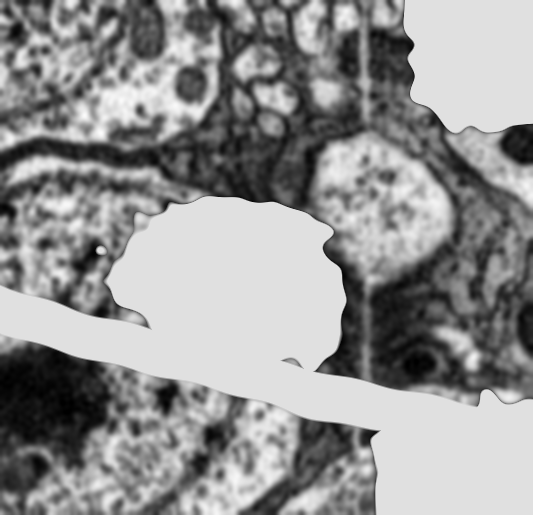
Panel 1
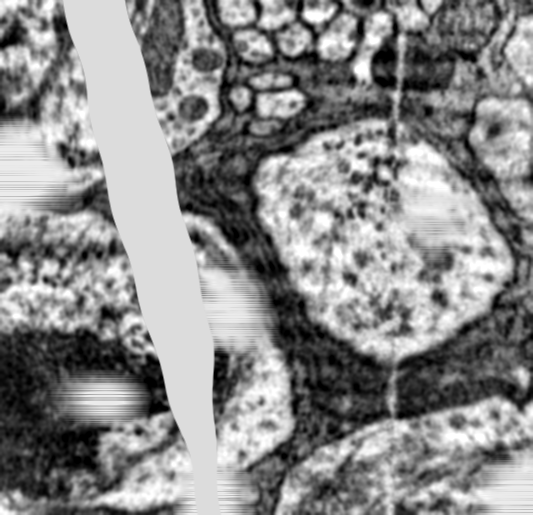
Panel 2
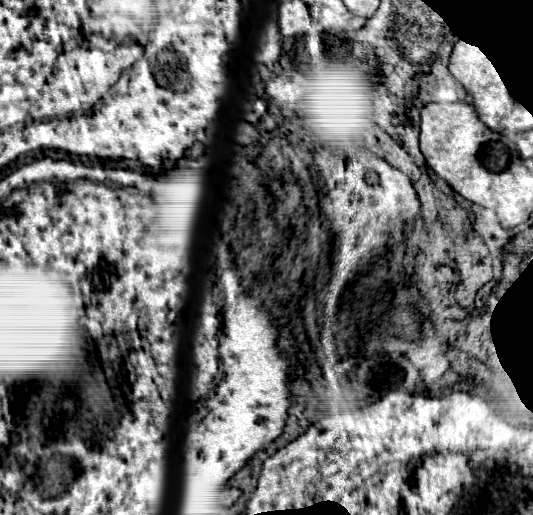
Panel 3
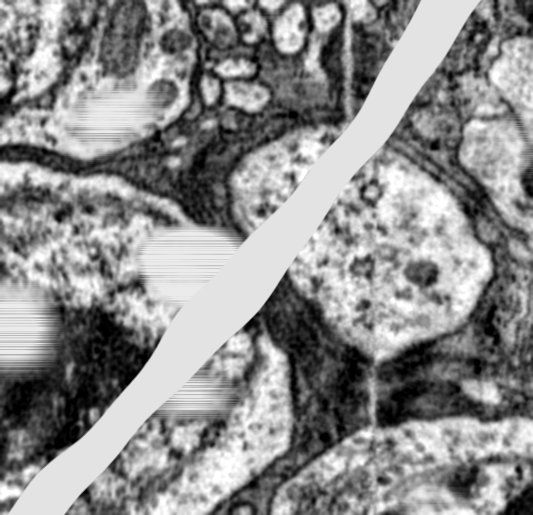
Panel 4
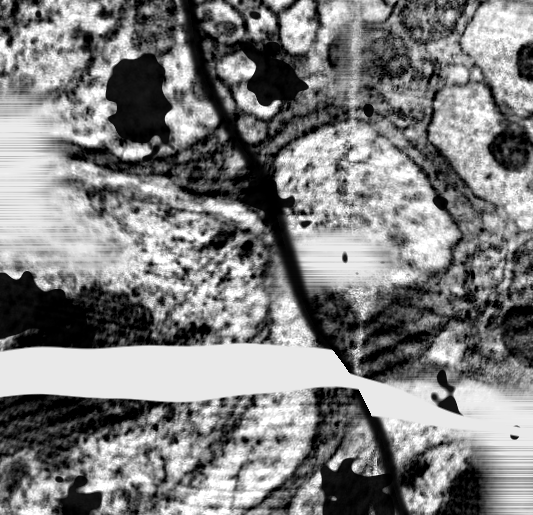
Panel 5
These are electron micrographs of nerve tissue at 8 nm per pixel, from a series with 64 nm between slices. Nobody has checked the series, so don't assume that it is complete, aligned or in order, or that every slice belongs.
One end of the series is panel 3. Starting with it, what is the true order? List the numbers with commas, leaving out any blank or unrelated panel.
3, 1, 5, 4, 2

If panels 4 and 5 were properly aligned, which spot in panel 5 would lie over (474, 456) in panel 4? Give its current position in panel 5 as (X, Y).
(422, 442)

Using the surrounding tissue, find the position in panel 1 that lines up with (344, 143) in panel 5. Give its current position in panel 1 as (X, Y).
(363, 144)

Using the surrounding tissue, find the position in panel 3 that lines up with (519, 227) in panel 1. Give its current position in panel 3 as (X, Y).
(494, 234)

